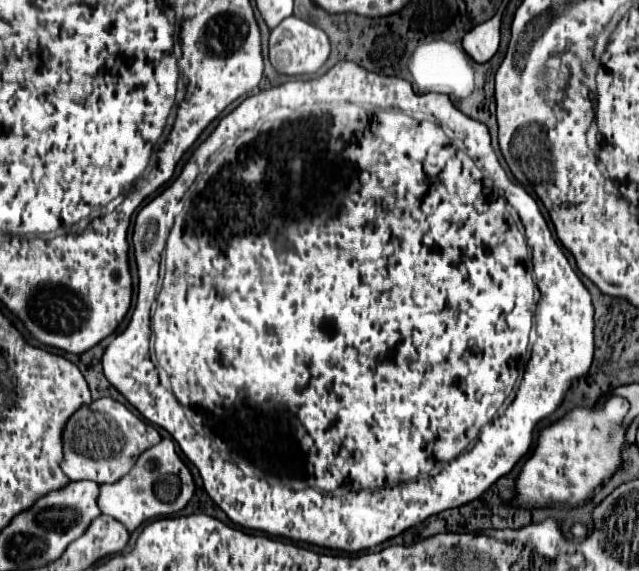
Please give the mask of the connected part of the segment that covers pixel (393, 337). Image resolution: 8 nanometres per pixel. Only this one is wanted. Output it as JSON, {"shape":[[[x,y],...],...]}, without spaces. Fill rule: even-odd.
{"shape":[[[340,61],[340,63],[336,63],[336,65],[334,65],[334,67],[332,67],[332,69],[330,69],[330,71],[328,71],[328,73],[326,73],[326,75],[324,75],[324,77],[320,77],[320,79],[310,79],[310,81],[288,81],[288,83],[284,83],[284,85],[278,85],[278,87],[270,87],[270,89],[266,89],[266,91],[260,91],[260,93],[256,93],[256,95],[250,95],[250,97],[246,97],[246,99],[244,99],[244,101],[242,101],[242,103],[240,103],[240,105],[238,105],[238,107],[236,107],[236,109],[234,109],[234,111],[232,111],[232,113],[228,113],[228,115],[226,115],[226,117],[222,117],[222,119],[220,119],[220,123],[218,123],[218,127],[216,127],[216,129],[214,129],[214,131],[212,131],[212,135],[210,135],[210,137],[208,137],[208,139],[206,139],[206,141],[204,141],[204,143],[202,143],[202,145],[200,145],[200,147],[198,147],[198,149],[195,149],[195,150],[194,150],[194,152],[193,152],[193,154],[192,154],[192,156],[191,156],[191,157],[190,157],[190,159],[189,159],[189,160],[188,160],[188,161],[187,161],[187,162],[186,162],[186,164],[185,164],[185,165],[184,165],[184,167],[183,167],[183,169],[182,169],[182,171],[181,171],[181,173],[180,173],[180,175],[179,175],[179,176],[178,176],[178,177],[177,177],[177,178],[176,178],[176,179],[175,179],[175,180],[174,180],[174,182],[173,182],[173,183],[172,183],[172,184],[171,184],[171,185],[170,185],[170,186],[168,186],[168,187],[166,187],[166,189],[164,189],[164,191],[162,191],[162,193],[160,193],[160,195],[156,195],[156,197],[154,197],[154,199],[152,199],[152,201],[150,201],[150,203],[148,203],[148,205],[146,205],[146,207],[144,207],[144,209],[142,209],[142,211],[140,211],[140,213],[138,213],[138,217],[136,217],[136,225],[134,225],[134,235],[132,235],[132,245],[134,245],[134,259],[136,259],[136,267],[138,267],[138,303],[136,303],[136,309],[134,309],[134,313],[132,313],[132,319],[130,319],[130,323],[128,323],[128,327],[126,327],[126,329],[124,329],[124,331],[122,331],[122,333],[120,333],[120,335],[118,335],[118,337],[114,337],[114,341],[110,341],[110,345],[108,345],[108,347],[106,347],[106,351],[104,351],[104,355],[102,355],[102,365],[104,365],[104,375],[106,375],[106,379],[108,379],[108,381],[110,381],[110,383],[112,383],[112,385],[114,385],[114,387],[116,387],[116,389],[118,389],[118,391],[120,391],[120,393],[122,393],[122,395],[124,395],[124,397],[126,397],[126,399],[128,399],[128,401],[130,401],[130,403],[132,403],[132,405],[134,405],[134,407],[136,407],[136,409],[138,409],[138,411],[140,411],[140,413],[142,413],[142,415],[144,415],[144,419],[148,419],[148,421],[150,421],[150,423],[154,423],[154,425],[158,425],[158,427],[162,427],[162,429],[166,429],[166,431],[168,431],[168,433],[170,433],[170,435],[172,435],[172,437],[174,437],[174,439],[176,439],[176,441],[178,441],[178,445],[180,445],[180,449],[182,449],[182,453],[184,453],[184,455],[186,455],[186,457],[188,457],[188,459],[190,459],[190,463],[194,463],[194,465],[196,465],[196,469],[198,469],[198,471],[200,471],[200,477],[202,477],[202,481],[204,481],[204,489],[206,489],[206,493],[208,493],[208,495],[210,495],[210,499],[212,499],[212,501],[214,501],[214,503],[216,503],[216,505],[218,505],[218,507],[220,507],[220,509],[222,509],[222,511],[224,511],[224,513],[226,513],[226,515],[228,515],[228,517],[230,517],[230,521],[234,521],[234,523],[238,523],[238,525],[242,525],[242,527],[246,527],[246,529],[258,529],[258,531],[266,531],[266,533],[270,533],[270,535],[280,535],[280,537],[288,537],[288,539],[294,539],[294,541],[304,541],[304,543],[312,543],[312,545],[320,545],[320,547],[330,547],[330,549],[342,549],[342,551],[350,551],[350,553],[354,553],[354,551],[362,551],[362,549],[370,549],[370,547],[376,547],[376,545],[380,545],[380,543],[384,543],[384,541],[388,541],[388,539],[392,539],[392,537],[396,537],[396,535],[400,535],[400,533],[402,533],[402,531],[406,531],[406,529],[410,529],[410,527],[412,527],[412,525],[418,525],[418,523],[422,523],[422,521],[424,521],[424,519],[428,519],[428,517],[430,517],[430,515],[436,515],[436,513],[440,513],[440,511],[446,511],[446,509],[454,509],[454,507],[460,507],[460,505],[464,505],[464,503],[470,503],[470,501],[474,501],[474,499],[476,499],[476,497],[480,497],[480,495],[482,495],[482,493],[484,493],[484,491],[486,491],[486,489],[488,489],[488,487],[490,487],[490,485],[492,485],[492,483],[494,483],[494,481],[498,481],[498,479],[500,479],[500,477],[504,477],[504,475],[506,475],[506,473],[510,473],[510,471],[512,471],[512,467],[514,467],[514,465],[516,465],[516,463],[518,463],[518,461],[520,461],[520,459],[522,459],[522,457],[524,457],[524,455],[526,455],[526,453],[528,453],[528,451],[530,451],[530,447],[532,447],[532,441],[534,441],[534,431],[536,431],[536,427],[538,427],[538,423],[540,423],[540,421],[542,421],[542,419],[546,419],[546,417],[550,417],[550,415],[552,415],[552,413],[554,413],[554,411],[556,411],[556,409],[558,409],[558,407],[560,407],[560,405],[562,405],[562,401],[564,401],[564,395],[566,395],[566,391],[568,391],[568,389],[570,389],[570,385],[572,385],[572,381],[574,381],[574,379],[578,379],[578,377],[582,377],[582,375],[586,375],[586,373],[588,373],[588,369],[590,369],[590,365],[592,365],[592,355],[594,355],[594,307],[592,307],[592,299],[590,299],[590,293],[588,293],[588,289],[586,289],[586,287],[584,287],[584,283],[582,283],[582,281],[580,281],[580,277],[578,277],[578,275],[576,275],[576,271],[574,271],[574,269],[572,269],[572,267],[570,267],[570,263],[568,263],[568,259],[566,259],[566,255],[564,255],[564,251],[562,251],[562,247],[560,247],[560,245],[558,245],[558,243],[556,243],[556,239],[554,239],[554,237],[552,237],[552,233],[550,233],[550,229],[548,229],[548,223],[546,223],[546,219],[544,219],[544,215],[542,215],[542,213],[540,213],[540,209],[538,209],[538,203],[536,203],[536,201],[534,201],[534,197],[532,197],[532,195],[530,195],[530,193],[526,193],[526,189],[524,189],[524,187],[523,187],[523,186],[522,186],[522,185],[520,185],[520,184],[518,184],[518,182],[516,182],[516,181],[515,181],[515,180],[513,180],[513,179],[511,179],[511,178],[510,178],[510,177],[509,177],[509,176],[508,176],[508,174],[507,174],[507,172],[506,172],[506,170],[505,170],[505,169],[504,169],[504,168],[503,168],[503,167],[502,167],[502,165],[500,165],[500,163],[498,163],[498,157],[496,157],[496,153],[494,153],[494,149],[492,149],[492,145],[490,145],[490,133],[488,133],[488,129],[486,129],[486,125],[484,125],[484,123],[480,123],[480,121],[474,121],[474,119],[470,119],[470,117],[466,117],[466,115],[464,115],[464,113],[462,113],[462,111],[458,111],[458,109],[456,109],[456,107],[454,107],[454,105],[452,105],[452,103],[450,103],[450,99],[448,99],[448,97],[446,97],[446,95],[436,95],[436,93],[424,93],[424,95],[416,95],[416,93],[414,93],[414,91],[412,91],[412,87],[410,87],[410,83],[408,83],[408,81],[406,81],[406,80],[404,80],[404,79],[398,79],[398,77],[382,77],[382,75],[376,75],[376,73],[370,73],[370,71],[366,71],[366,69],[362,69],[362,67],[358,67],[358,65],[356,65],[356,63],[350,63],[350,61]],[[508,203],[510,203],[510,205],[512,205],[512,207],[514,207],[514,209],[516,209],[516,211],[518,211],[518,215],[520,215],[520,221],[522,221],[522,225],[524,225],[524,229],[526,229],[526,235],[524,235],[524,233],[522,233],[522,231],[518,231],[518,227],[516,227],[516,217],[514,217],[514,213],[512,213],[512,211],[510,211],[510,207],[508,207]],[[161,261],[164,261],[164,263],[165,263],[165,273],[164,273],[164,277],[163,277],[163,279],[162,279],[162,280],[159,280],[159,274],[160,274],[160,264],[161,264]],[[532,276],[533,276],[533,280],[534,280],[534,283],[535,283],[535,285],[536,285],[536,288],[535,288],[535,290],[536,290],[536,289],[538,289],[538,290],[539,290],[539,289],[540,289],[540,293],[542,293],[542,297],[540,297],[540,301],[538,301],[538,302],[536,302],[536,301],[534,301],[534,299],[535,299],[535,290],[534,290],[534,285],[532,285]],[[214,329],[222,329],[222,353],[218,353],[218,331],[216,331],[216,345],[214,345],[214,333],[210,333],[210,331],[214,331]],[[152,333],[154,333],[154,339],[156,339],[156,357],[158,357],[158,362],[157,362],[157,361],[156,361],[156,360],[155,360],[155,357],[154,357],[154,355],[153,355],[153,352],[152,352],[152,349],[151,349],[151,345],[150,345],[150,339],[151,339],[151,336],[152,336]],[[514,390],[515,390],[515,395],[516,395],[516,397],[514,397],[514,399],[513,399],[513,400],[514,400],[514,401],[512,401],[512,402],[511,402],[511,403],[512,403],[512,407],[509,407],[509,405],[506,405],[506,404],[504,404],[504,402],[505,402],[505,401],[506,401],[506,397],[508,397],[508,395],[509,395],[509,396],[511,396],[511,395],[512,395],[512,392],[513,392],[513,391],[514,391]]]}

